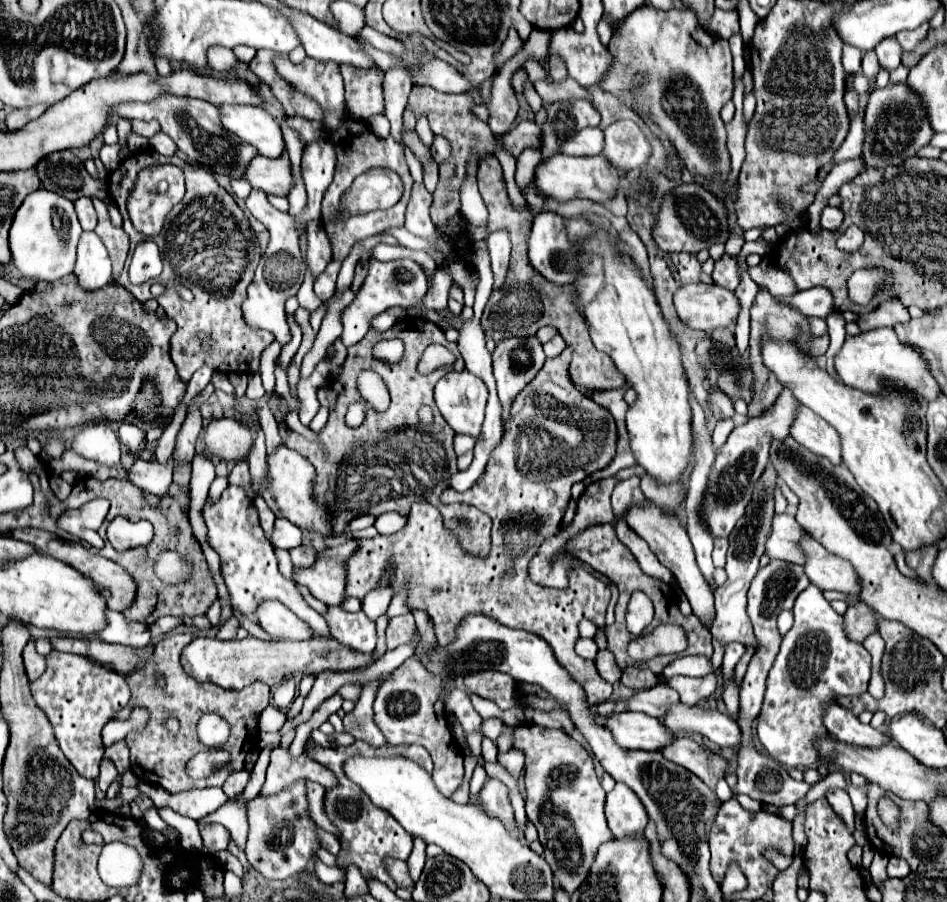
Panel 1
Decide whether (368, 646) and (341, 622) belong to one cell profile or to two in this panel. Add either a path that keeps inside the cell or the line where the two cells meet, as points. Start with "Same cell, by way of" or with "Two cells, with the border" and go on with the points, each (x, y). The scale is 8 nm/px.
Same cell, by way of (363, 646)

